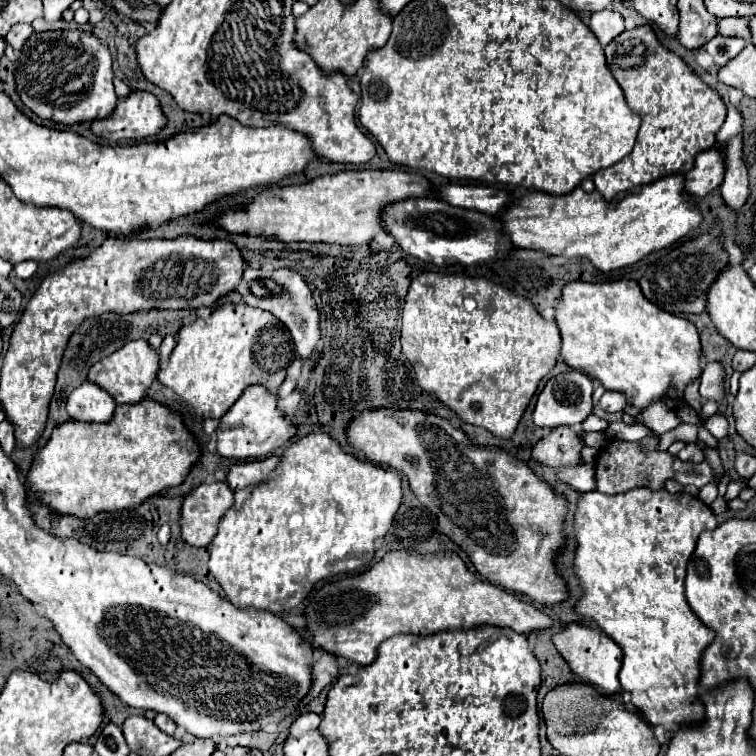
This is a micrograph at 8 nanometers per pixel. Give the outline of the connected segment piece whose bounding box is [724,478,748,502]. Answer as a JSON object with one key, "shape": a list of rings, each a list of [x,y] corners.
{"shape":[[[738,478],[738,480],[732,480],[730,484],[728,484],[728,492],[726,492],[726,502],[728,500],[732,500],[732,498],[736,498],[740,492],[742,492],[742,488],[744,486],[748,486],[748,480],[746,478]]]}

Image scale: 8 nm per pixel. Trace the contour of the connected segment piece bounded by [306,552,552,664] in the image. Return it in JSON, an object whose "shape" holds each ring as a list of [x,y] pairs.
{"shape":[[[388,552],[380,562],[376,562],[366,572],[324,584],[310,600],[306,608],[306,618],[308,618],[306,632],[312,634],[312,642],[316,648],[326,648],[358,664],[372,664],[376,660],[378,646],[396,634],[428,636],[436,632],[470,630],[476,626],[498,626],[512,628],[514,632],[520,634],[532,634],[552,626],[550,616],[540,612],[532,604],[518,600],[504,588],[478,578],[454,552],[434,552],[434,554]]]}

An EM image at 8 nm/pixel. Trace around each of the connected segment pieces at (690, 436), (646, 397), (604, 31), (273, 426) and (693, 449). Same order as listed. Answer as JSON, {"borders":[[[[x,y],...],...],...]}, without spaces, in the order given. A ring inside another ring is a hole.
{"borders":[[[[680,424],[678,428],[666,432],[660,436],[660,450],[666,450],[672,442],[682,440],[682,442],[698,442],[698,434],[696,434],[696,426],[692,424]]],[[[614,280],[602,284],[568,282],[562,290],[560,308],[556,308],[556,324],[562,334],[564,360],[590,378],[598,378],[606,390],[624,394],[634,408],[644,410],[654,402],[660,402],[674,410],[680,402],[684,402],[686,386],[698,380],[702,374],[700,338],[696,326],[682,316],[674,316],[654,306],[644,298],[640,286],[634,280]],[[672,390],[676,390],[676,396],[670,396]]],[[[600,10],[590,16],[588,28],[596,34],[598,42],[606,46],[610,40],[614,40],[624,30],[624,18],[622,14],[614,10]]],[[[250,386],[234,402],[234,406],[220,418],[216,428],[216,452],[222,458],[264,458],[276,448],[288,442],[296,434],[296,426],[276,412],[276,394],[270,394],[264,386]]],[[[686,444],[686,446],[678,452],[678,458],[700,462],[700,460],[704,460],[704,454],[702,454],[702,450],[700,450],[696,444]]]]}

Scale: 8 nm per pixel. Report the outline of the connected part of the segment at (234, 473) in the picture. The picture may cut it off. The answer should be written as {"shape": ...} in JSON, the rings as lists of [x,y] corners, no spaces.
{"shape":[[[270,456],[266,460],[256,460],[256,462],[244,462],[244,464],[234,464],[228,472],[228,486],[236,492],[244,486],[258,484],[262,482],[276,466],[280,464],[280,456]]]}

